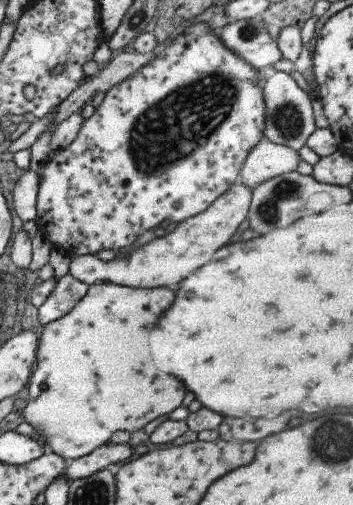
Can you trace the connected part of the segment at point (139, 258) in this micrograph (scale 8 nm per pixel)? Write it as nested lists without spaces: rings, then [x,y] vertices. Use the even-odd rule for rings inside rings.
[[[236,181],[228,191],[225,191],[208,209],[183,221],[172,233],[130,252],[128,259],[120,258],[116,253],[113,261],[104,262],[93,255],[76,256],[69,263],[69,274],[84,283],[109,281],[113,284],[133,288],[169,287],[174,291],[194,269],[202,267],[212,259],[212,255],[226,245],[232,235],[238,231],[240,223],[247,218],[251,206],[253,191],[245,183]]]

